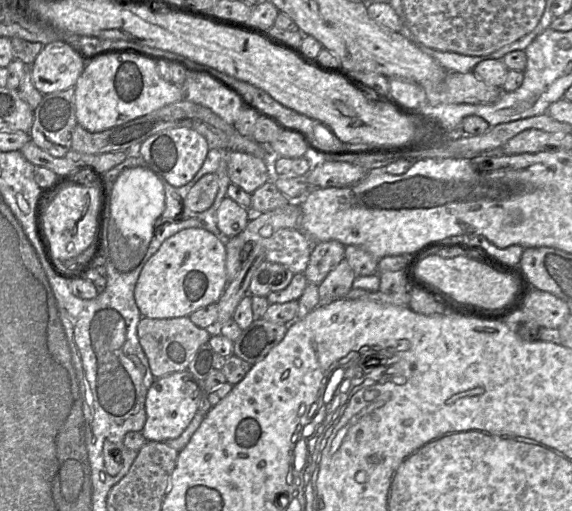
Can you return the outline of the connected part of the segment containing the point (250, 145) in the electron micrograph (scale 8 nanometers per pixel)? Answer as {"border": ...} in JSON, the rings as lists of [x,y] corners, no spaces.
{"border":[[[187,100],[168,104],[150,114],[98,133],[91,133],[77,124],[72,131],[71,150],[90,155],[115,151],[134,152],[140,144],[150,136],[163,130],[179,127],[197,131],[206,139],[210,149],[215,148],[220,149],[221,151],[238,151],[265,158],[269,155],[269,148],[267,146],[258,144],[251,137],[241,135],[235,129],[234,125],[226,123],[210,109]]]}

